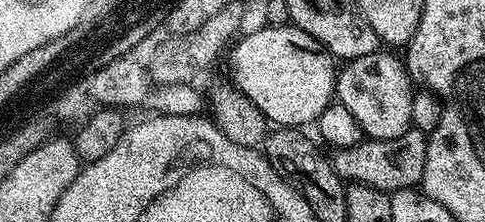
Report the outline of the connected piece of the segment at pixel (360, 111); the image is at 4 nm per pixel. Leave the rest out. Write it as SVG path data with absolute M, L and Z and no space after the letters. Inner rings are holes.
M379 49L372 52L368 57L356 57L345 64L346 67L336 75L336 99L348 109L348 113L356 119L356 125L360 125L363 136L367 139L395 139L400 137L412 127L410 114L415 96L410 93L412 80L406 74L405 66L398 63L390 55L385 55L385 50Z

